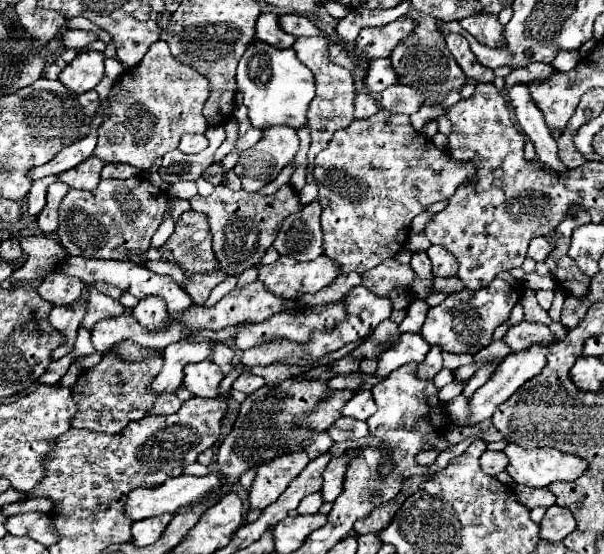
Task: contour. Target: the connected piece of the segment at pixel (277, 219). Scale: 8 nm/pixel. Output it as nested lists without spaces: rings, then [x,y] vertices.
[[[219,184],[215,186],[211,196],[203,198],[197,194],[189,200],[189,204],[193,210],[207,214],[213,236],[213,252],[219,262],[219,268],[227,276],[239,276],[243,274],[243,270],[259,266],[263,254],[277,238],[277,230],[281,228],[281,222],[289,214],[301,210],[299,196],[291,184],[281,186],[273,196],[261,196],[259,192],[249,194],[245,190],[233,192],[227,184]]]

